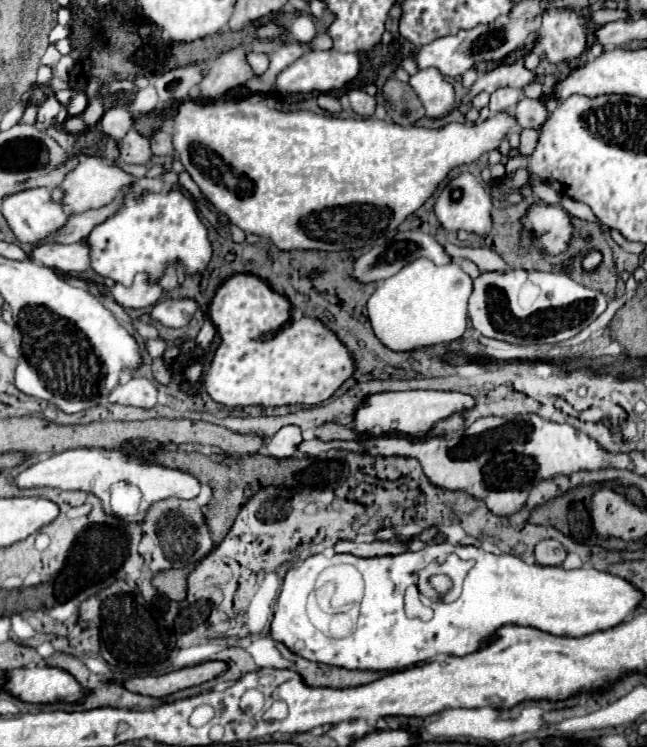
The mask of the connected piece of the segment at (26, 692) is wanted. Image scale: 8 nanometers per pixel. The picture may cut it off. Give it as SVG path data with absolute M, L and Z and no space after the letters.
M24 667L8 673L6 691L26 703L52 703L52 701L82 701L84 691L76 679L56 667Z

